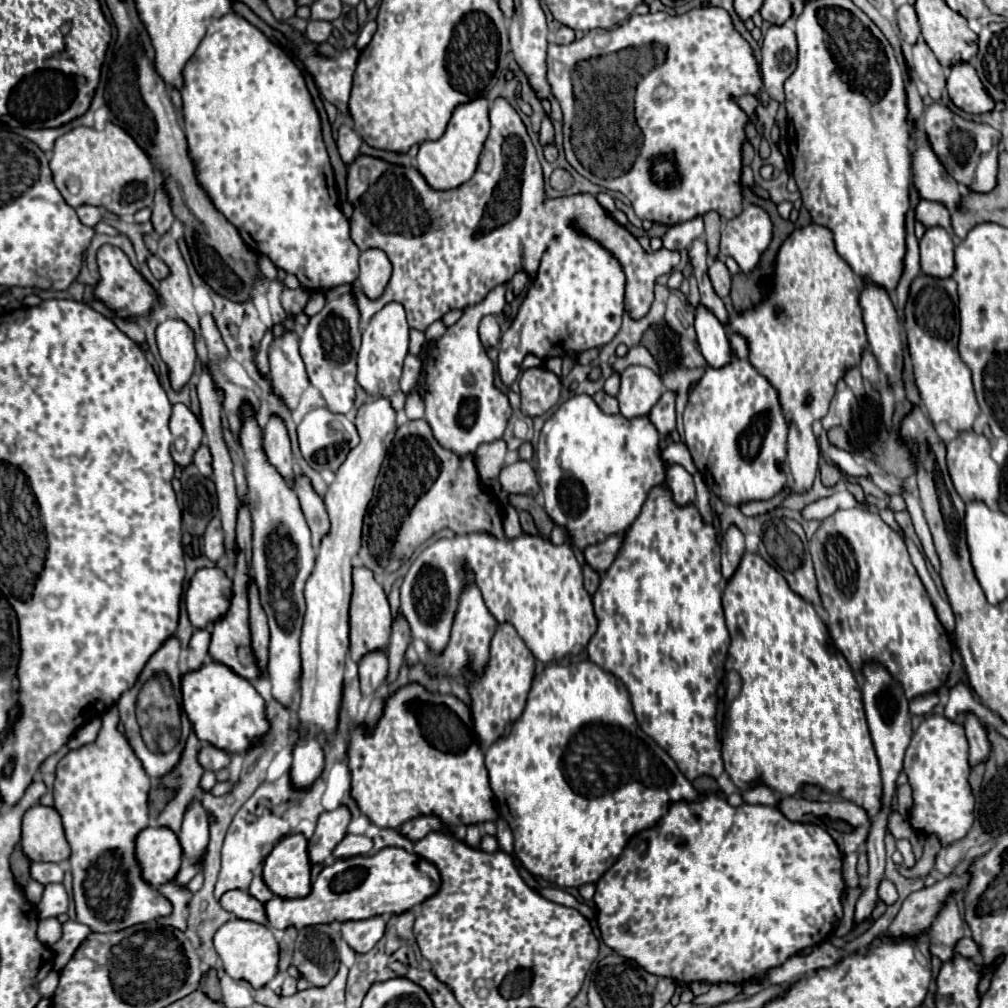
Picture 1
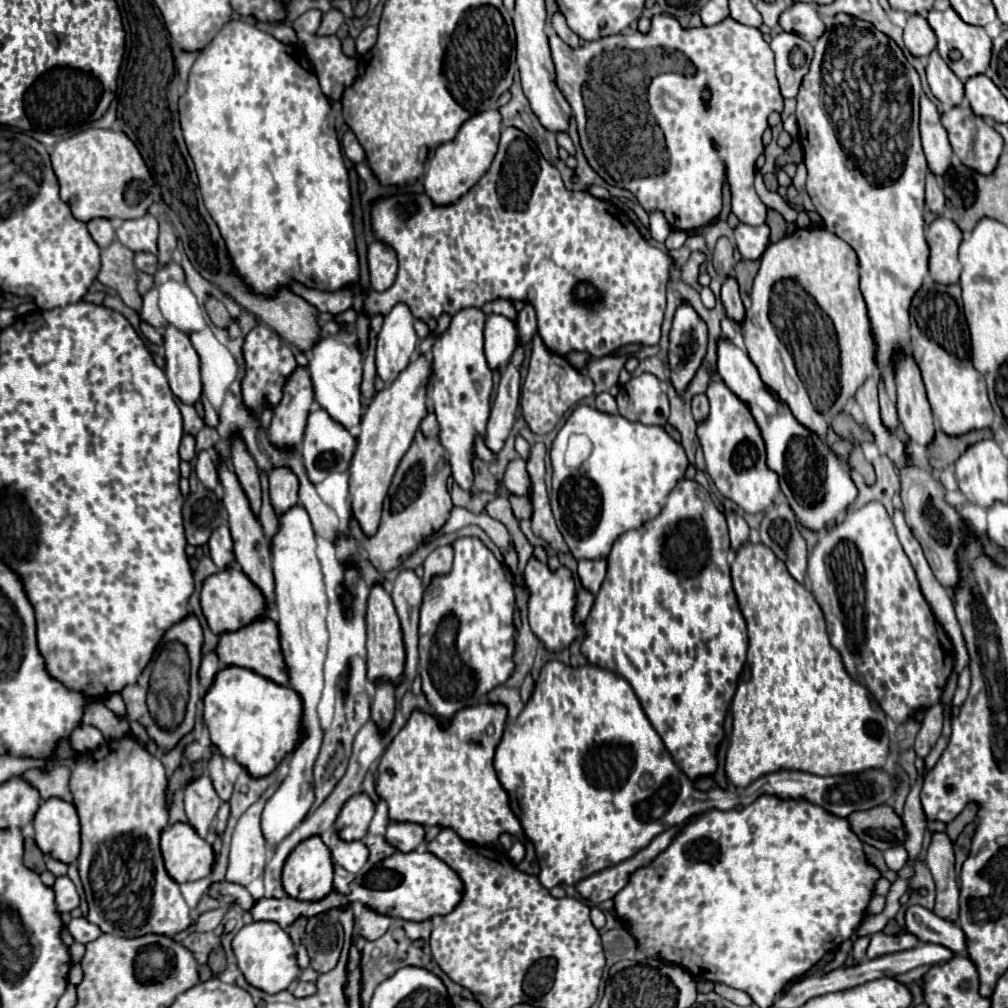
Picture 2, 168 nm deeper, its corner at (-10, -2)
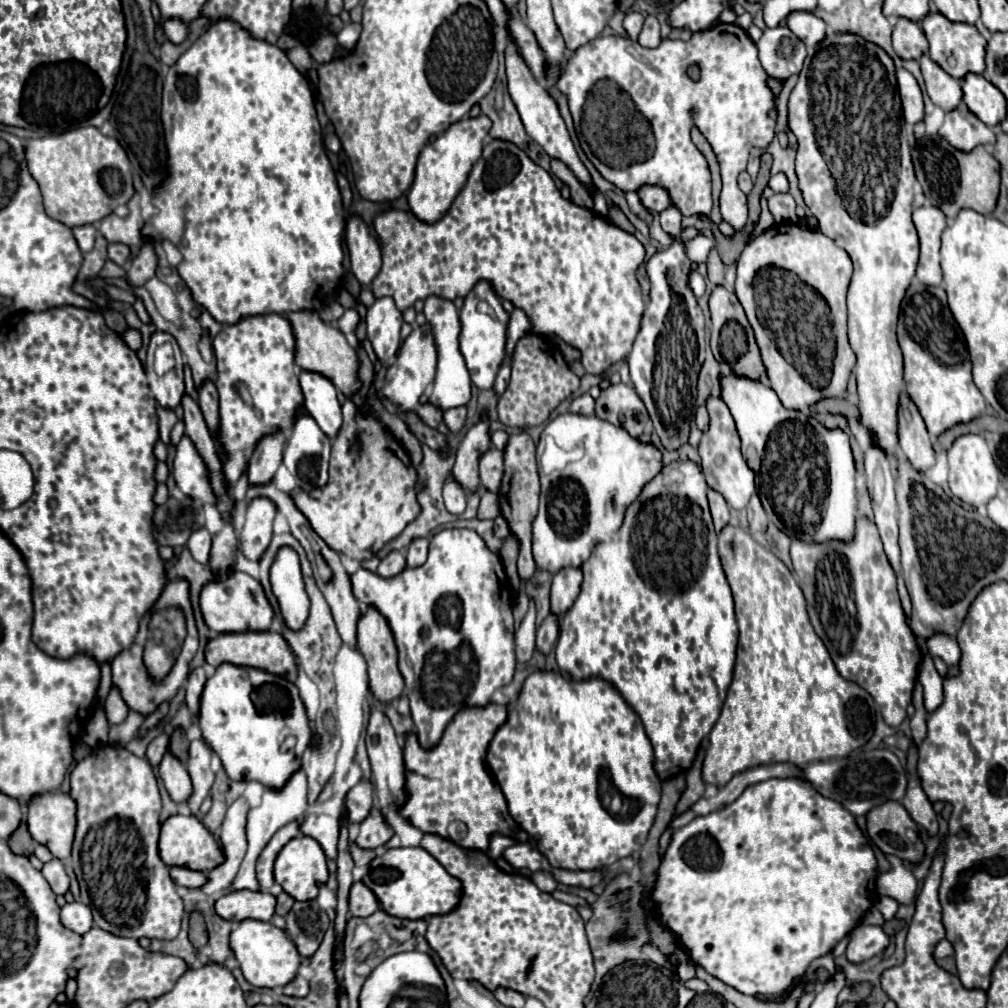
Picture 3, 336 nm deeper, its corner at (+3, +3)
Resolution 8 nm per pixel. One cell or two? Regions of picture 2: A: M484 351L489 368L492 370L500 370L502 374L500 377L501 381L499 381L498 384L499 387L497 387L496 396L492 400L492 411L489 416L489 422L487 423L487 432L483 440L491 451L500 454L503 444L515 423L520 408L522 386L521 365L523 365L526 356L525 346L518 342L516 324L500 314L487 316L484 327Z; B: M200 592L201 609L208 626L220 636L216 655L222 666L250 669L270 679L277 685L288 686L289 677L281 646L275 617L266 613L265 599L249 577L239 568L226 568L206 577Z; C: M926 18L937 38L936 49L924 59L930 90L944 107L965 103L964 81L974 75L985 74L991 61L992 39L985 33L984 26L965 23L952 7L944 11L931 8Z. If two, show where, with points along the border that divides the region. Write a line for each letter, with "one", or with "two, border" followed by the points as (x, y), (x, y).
A: two, border (518, 342), (509, 357), (501, 371)
B: two, border (265, 613), (260, 613), (244, 625), (222, 632), (219, 635)
C: two, border (936, 47), (940, 57), (963, 82)

